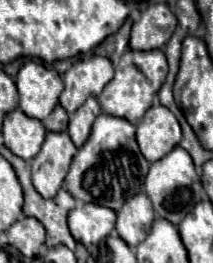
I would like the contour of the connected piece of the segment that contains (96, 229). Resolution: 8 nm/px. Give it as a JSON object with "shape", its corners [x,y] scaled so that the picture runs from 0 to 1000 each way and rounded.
{"shape":[[[376,772],[319,817],[338,901],[404,939],[432,924],[469,924],[535,871],[535,840],[535,802],[451,772]]]}

